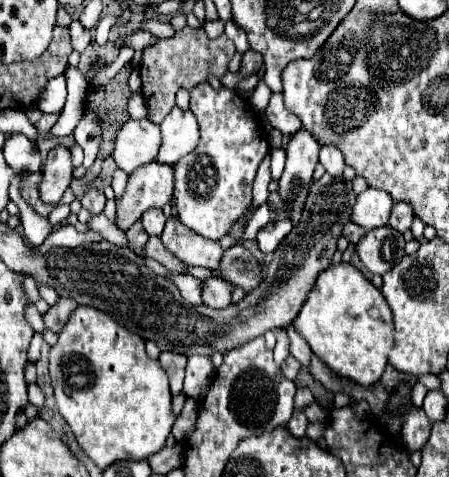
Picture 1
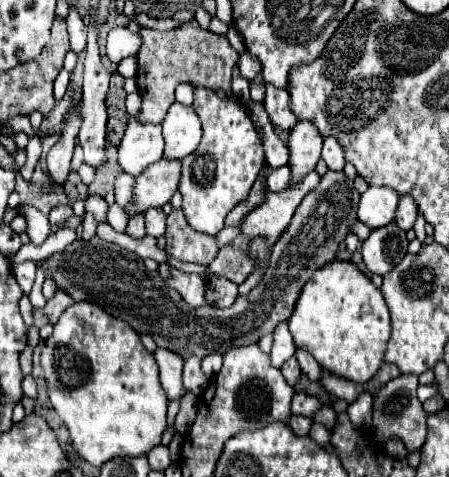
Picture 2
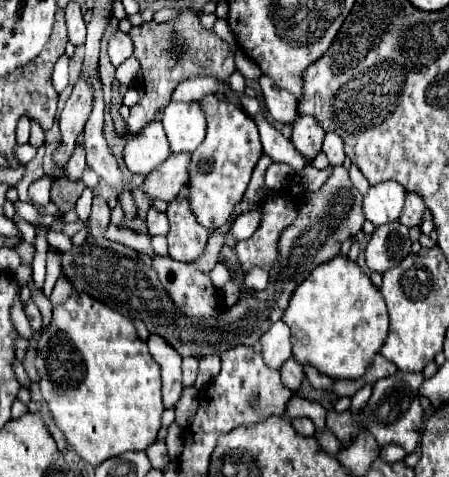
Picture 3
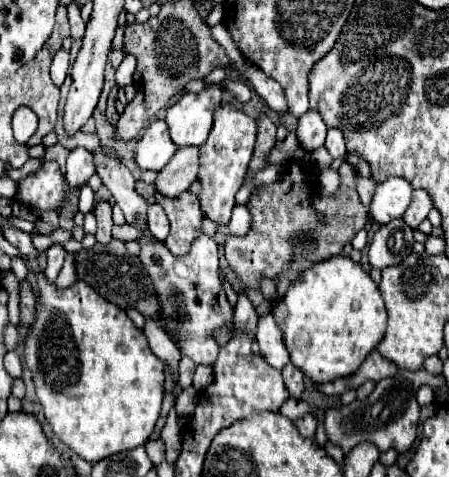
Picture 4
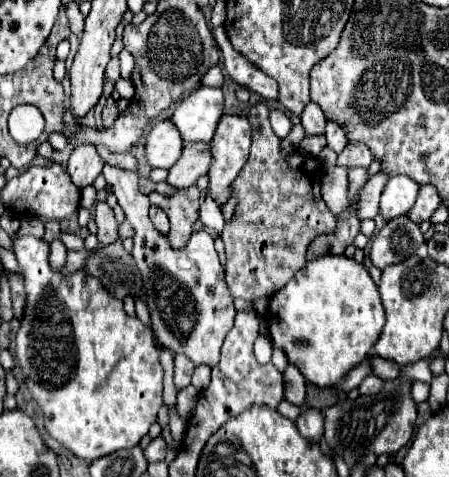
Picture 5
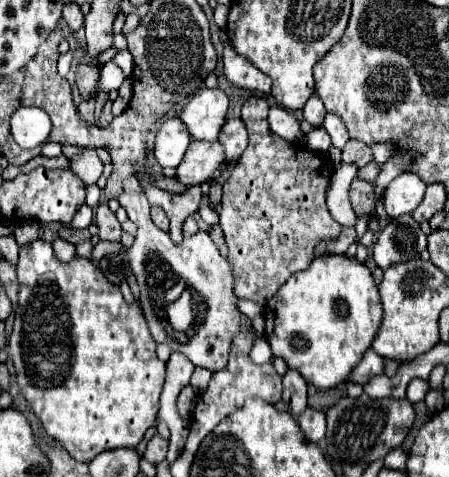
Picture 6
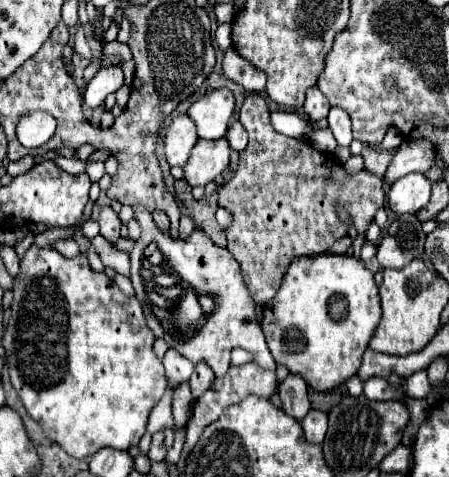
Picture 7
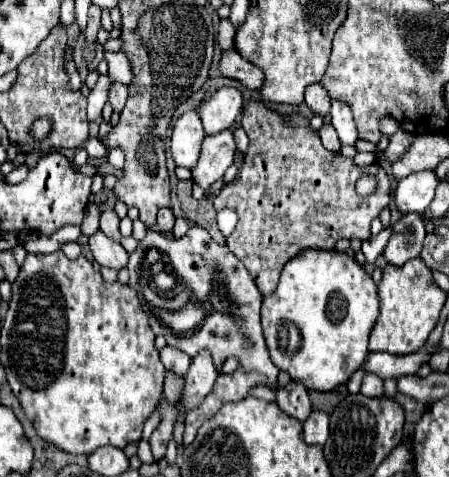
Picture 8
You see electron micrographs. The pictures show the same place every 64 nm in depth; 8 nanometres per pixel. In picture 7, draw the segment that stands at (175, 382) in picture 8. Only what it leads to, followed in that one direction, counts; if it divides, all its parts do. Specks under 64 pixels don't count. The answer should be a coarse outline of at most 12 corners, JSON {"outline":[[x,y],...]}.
{"outline":[[188,384],[174,392],[172,412],[180,428],[192,412],[192,392]]}

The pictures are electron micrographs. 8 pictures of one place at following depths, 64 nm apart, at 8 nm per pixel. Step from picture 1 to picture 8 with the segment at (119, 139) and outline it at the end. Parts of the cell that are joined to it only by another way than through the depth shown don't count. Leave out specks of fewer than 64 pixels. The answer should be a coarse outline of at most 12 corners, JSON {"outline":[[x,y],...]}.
{"outline":[[196,110],[176,120],[170,152],[176,166],[196,164],[206,134]]}

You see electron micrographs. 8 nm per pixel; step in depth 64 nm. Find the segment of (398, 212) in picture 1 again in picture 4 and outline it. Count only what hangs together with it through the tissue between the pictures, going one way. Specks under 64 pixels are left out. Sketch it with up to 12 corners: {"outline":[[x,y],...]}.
{"outline":[[426,190],[412,192],[412,204],[402,220],[418,228],[432,208]]}

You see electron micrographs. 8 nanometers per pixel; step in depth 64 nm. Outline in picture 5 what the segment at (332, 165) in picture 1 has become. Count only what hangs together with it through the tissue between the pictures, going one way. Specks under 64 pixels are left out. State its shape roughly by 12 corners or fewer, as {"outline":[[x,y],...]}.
{"outline":[[336,122],[326,124],[326,142],[336,154],[348,144]]}

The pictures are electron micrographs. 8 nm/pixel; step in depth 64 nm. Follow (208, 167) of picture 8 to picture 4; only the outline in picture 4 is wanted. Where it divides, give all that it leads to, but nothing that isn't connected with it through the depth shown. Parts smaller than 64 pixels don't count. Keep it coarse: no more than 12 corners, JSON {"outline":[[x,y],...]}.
{"outline":[[180,148],[154,188],[176,198],[196,180],[198,148]]}

